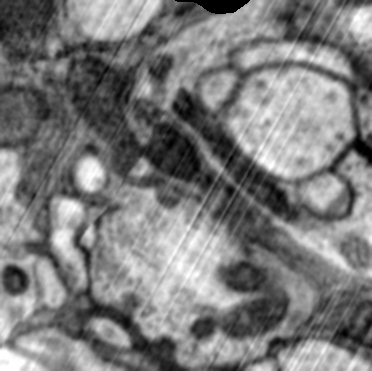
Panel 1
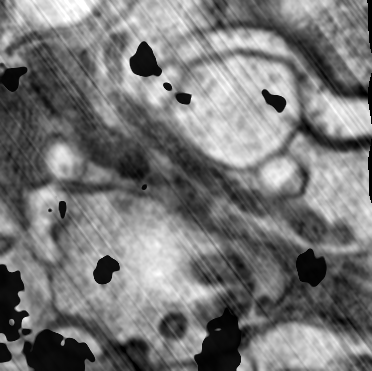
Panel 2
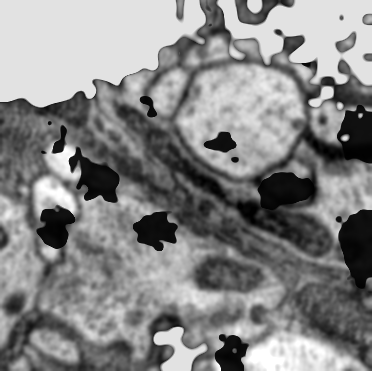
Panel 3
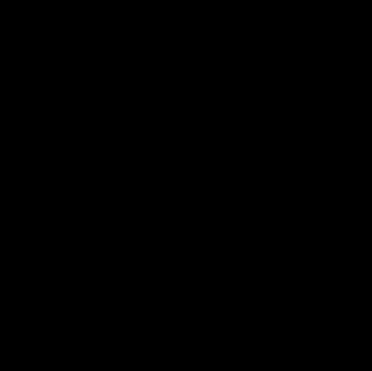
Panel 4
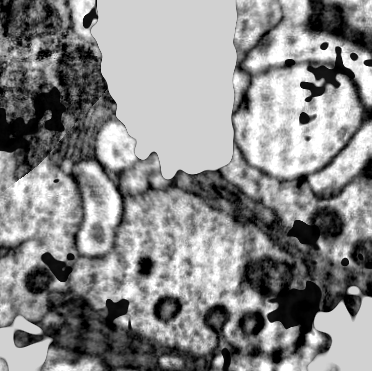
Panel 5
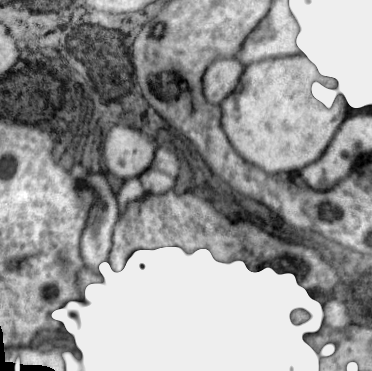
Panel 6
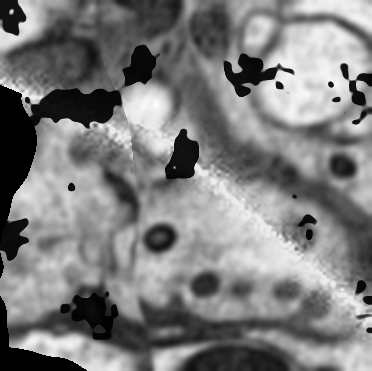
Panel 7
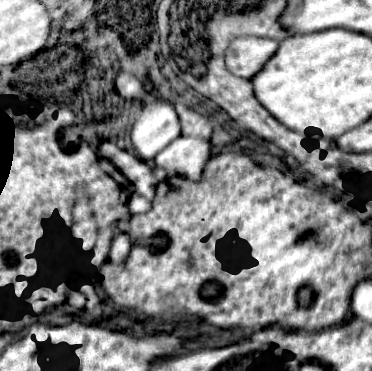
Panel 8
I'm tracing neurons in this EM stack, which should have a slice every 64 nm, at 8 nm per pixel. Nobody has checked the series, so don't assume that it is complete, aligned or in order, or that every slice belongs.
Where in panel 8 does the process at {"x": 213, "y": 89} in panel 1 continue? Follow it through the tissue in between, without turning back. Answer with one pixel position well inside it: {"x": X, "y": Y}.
{"x": 245, "y": 57}

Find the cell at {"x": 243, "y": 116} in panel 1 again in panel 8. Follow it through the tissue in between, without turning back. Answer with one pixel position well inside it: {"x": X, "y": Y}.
{"x": 328, "y": 83}

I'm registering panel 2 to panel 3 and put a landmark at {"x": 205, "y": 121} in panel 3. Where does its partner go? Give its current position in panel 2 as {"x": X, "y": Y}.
{"x": 205, "y": 113}

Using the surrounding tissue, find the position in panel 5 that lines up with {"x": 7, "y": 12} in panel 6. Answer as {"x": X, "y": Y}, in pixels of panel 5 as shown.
{"x": 0, "y": 35}

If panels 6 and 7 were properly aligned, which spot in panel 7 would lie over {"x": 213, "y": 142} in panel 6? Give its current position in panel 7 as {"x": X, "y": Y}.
{"x": 235, "y": 109}

